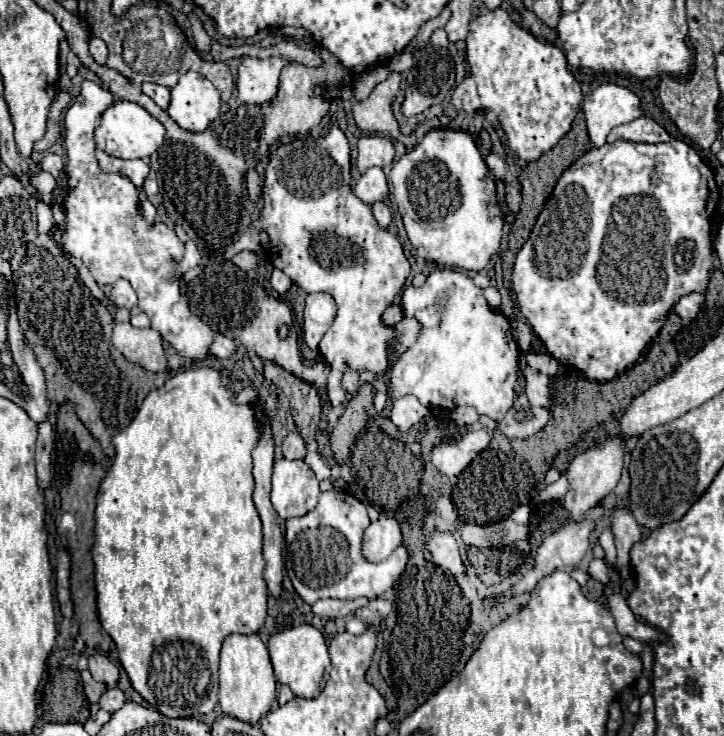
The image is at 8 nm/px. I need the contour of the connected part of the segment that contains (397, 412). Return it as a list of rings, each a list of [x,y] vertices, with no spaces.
[[[402,396],[392,400],[392,410],[390,410],[390,420],[400,428],[408,430],[414,424],[418,424],[426,416],[426,408],[414,398],[414,396]]]

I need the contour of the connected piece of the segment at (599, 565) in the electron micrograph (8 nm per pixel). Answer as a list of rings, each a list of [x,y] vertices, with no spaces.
[[[592,560],[590,562],[590,566],[588,566],[588,574],[594,578],[594,580],[598,580],[598,582],[602,582],[602,584],[608,584],[608,568],[606,568],[606,564],[604,564],[604,560]]]

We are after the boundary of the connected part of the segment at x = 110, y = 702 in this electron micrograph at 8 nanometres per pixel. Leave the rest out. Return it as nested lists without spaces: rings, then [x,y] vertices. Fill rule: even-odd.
[[[108,688],[102,696],[100,696],[100,708],[108,710],[108,712],[116,712],[118,708],[122,708],[124,704],[124,694],[120,688]]]

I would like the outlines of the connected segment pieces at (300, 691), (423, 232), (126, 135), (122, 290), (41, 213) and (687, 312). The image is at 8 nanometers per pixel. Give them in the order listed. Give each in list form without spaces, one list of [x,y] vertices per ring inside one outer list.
[[[310,624],[302,626],[292,626],[278,630],[276,634],[270,636],[268,640],[268,652],[274,664],[274,676],[280,684],[286,684],[292,688],[296,696],[302,698],[316,698],[326,680],[328,680],[328,670],[330,670],[330,658],[328,658],[328,648],[322,632]]]
[[[452,128],[430,130],[420,144],[406,150],[406,154],[394,162],[390,180],[394,186],[394,198],[398,204],[398,212],[404,220],[406,234],[420,258],[440,262],[442,266],[456,266],[476,272],[490,262],[502,240],[504,218],[498,206],[494,178],[490,176],[478,142],[470,132]]]
[[[116,100],[100,116],[100,126],[94,130],[96,148],[106,150],[114,158],[142,158],[146,160],[164,142],[164,126],[152,118],[142,106],[126,100]]]
[[[120,278],[120,280],[116,280],[116,282],[112,284],[112,288],[110,288],[110,298],[112,298],[112,302],[114,302],[116,306],[124,306],[124,308],[132,308],[132,306],[138,302],[134,288],[132,288],[130,282],[124,280],[124,278]]]
[[[38,202],[38,208],[36,208],[36,210],[38,210],[38,232],[42,232],[42,234],[50,232],[50,228],[52,228],[52,224],[54,224],[50,206],[44,204],[44,202]]]
[[[692,292],[692,294],[686,294],[682,296],[676,306],[674,306],[674,312],[682,318],[682,320],[694,320],[696,314],[700,312],[704,304],[704,294],[702,292]]]

